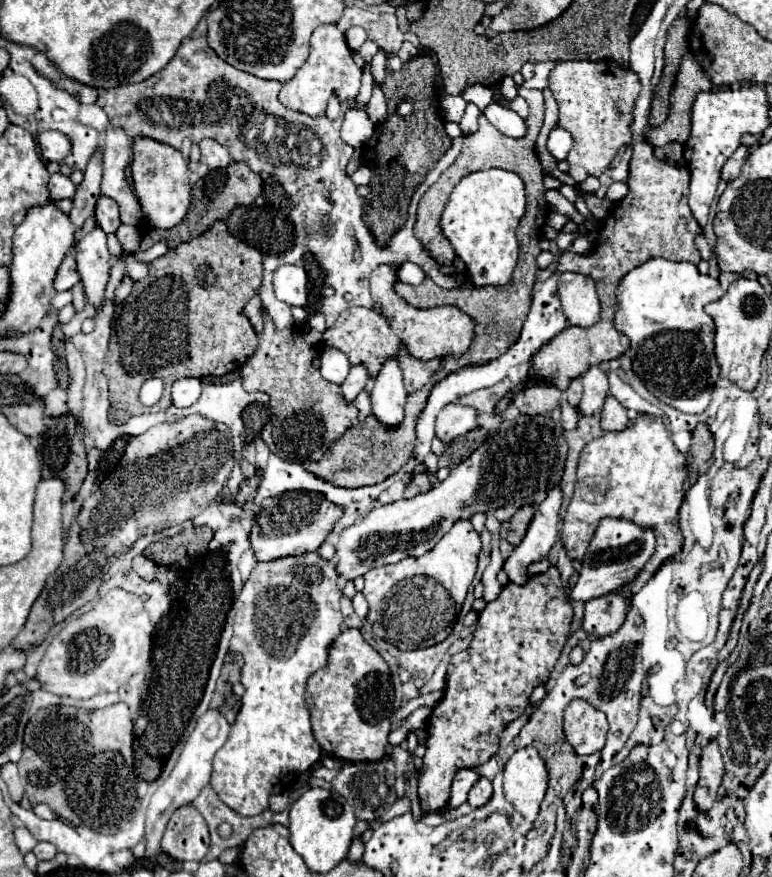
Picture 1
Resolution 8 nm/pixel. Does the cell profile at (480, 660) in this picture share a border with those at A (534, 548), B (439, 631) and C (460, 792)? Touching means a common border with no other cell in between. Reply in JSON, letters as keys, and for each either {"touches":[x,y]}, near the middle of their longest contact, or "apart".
{"A":{"touches":[520,584]},"B":"apart","C":{"touches":[452,782]}}

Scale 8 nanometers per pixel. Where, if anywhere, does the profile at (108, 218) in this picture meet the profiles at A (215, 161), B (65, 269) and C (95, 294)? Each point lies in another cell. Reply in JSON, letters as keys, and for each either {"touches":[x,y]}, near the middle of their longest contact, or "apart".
{"A":"apart","B":"apart","C":{"touches":[101,229]}}

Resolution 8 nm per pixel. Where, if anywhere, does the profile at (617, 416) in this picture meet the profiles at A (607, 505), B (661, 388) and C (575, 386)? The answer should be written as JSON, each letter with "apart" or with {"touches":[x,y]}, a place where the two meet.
{"A":{"touches":[620,430]},"B":"apart","C":"apart"}

